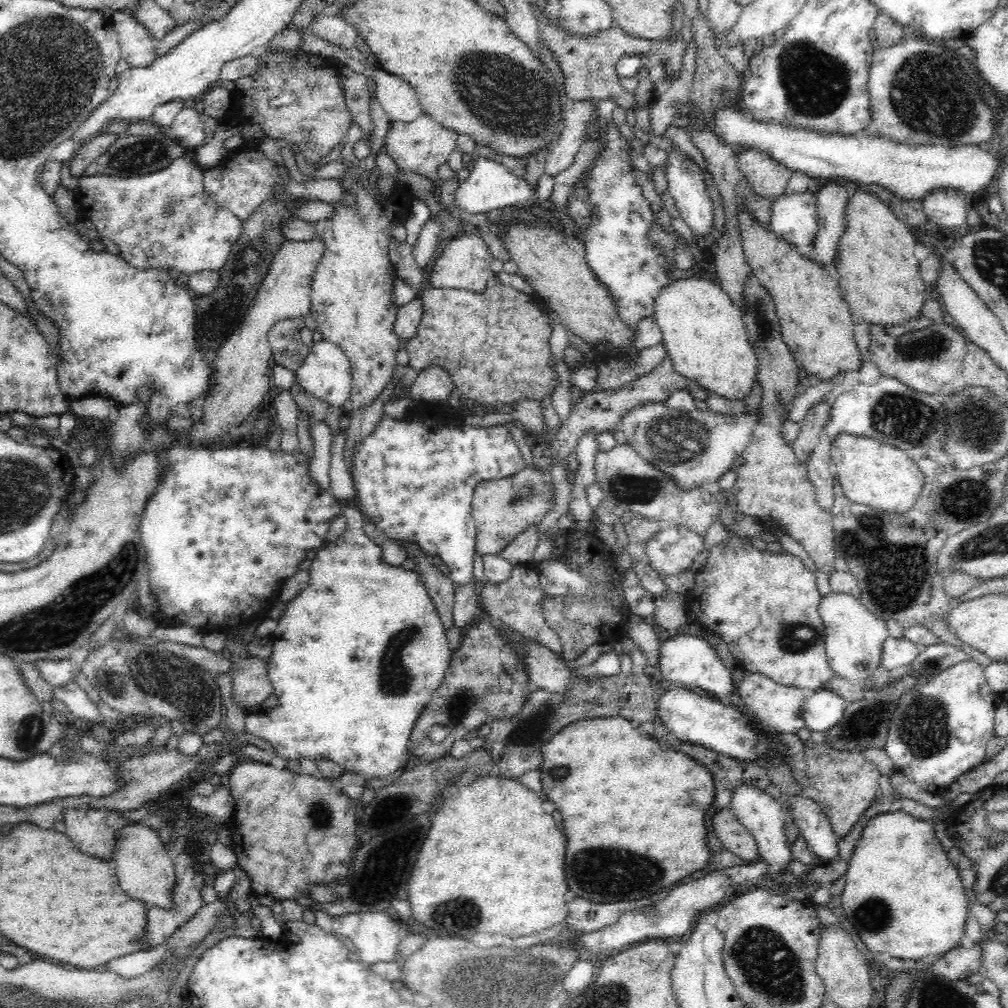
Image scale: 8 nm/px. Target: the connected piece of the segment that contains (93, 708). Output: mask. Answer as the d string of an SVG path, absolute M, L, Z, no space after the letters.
M76 681L54 687L53 691L55 698L66 704L74 716L94 725L102 726L106 722L97 706L92 703L86 691Z

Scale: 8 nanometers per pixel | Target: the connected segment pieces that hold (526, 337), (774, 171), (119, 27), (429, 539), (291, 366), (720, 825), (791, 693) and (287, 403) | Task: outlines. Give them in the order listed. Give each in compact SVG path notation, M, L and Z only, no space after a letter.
M492 276L484 292L464 289L430 288L420 292L422 317L417 336L404 344L412 374L428 367L442 367L452 379L460 396L472 400L477 409L490 411L512 409L518 401L530 399L539 403L551 396L558 386L558 375L550 352L551 321L533 294L512 288Z
M742 151L736 159L738 168L753 191L766 198L782 195L793 176L787 167L760 151Z
M113 11L109 19L118 36L121 59L131 68L146 68L157 60L156 40L131 14Z
M414 406L414 410L410 412L408 418L412 418L412 414L418 418L418 422L408 424L408 420L400 420L396 422L392 417L384 417L378 426L374 429L374 432L367 436L362 444L358 447L355 452L355 457L353 458L353 469L351 470L351 477L353 478L353 484L355 485L355 490L357 490L358 500L362 504L362 512L366 518L370 518L370 522L376 527L382 529L388 537L392 538L394 541L400 541L401 543L415 543L417 547L421 549L430 558L438 556L444 561L449 569L449 578L452 580L453 585L460 586L465 583L470 583L474 576L474 553L476 548L476 524L471 516L471 502L473 500L473 492L475 491L476 484L483 482L484 480L490 479L503 479L506 476L515 475L516 472L524 468L524 458L522 457L522 452L518 449L516 441L511 435L510 430L506 426L494 426L494 428L450 428L442 418L444 416L452 417L452 413L446 412L444 408L440 406Z
M282 320L272 326L267 336L276 365L296 372L308 356L312 345L312 331L303 320Z
M728 807L718 810L718 812L712 812L711 823L714 833L724 848L744 860L753 862L759 858L756 841L751 832L748 832L743 824L740 824Z
M745 671L737 693L740 695L742 702L748 707L748 710L756 714L757 720L764 729L770 730L770 732L774 732L778 736L786 737L794 736L796 730L805 727L800 712L803 707L803 700L808 694L805 690L776 684L776 681L768 678L768 676Z
M290 391L277 393L274 404L274 420L280 428L280 448L284 453L293 453L299 449L297 422L299 419L298 407L292 400Z

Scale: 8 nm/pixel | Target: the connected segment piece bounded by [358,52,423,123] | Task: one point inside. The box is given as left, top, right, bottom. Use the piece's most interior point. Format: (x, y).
(399, 101)

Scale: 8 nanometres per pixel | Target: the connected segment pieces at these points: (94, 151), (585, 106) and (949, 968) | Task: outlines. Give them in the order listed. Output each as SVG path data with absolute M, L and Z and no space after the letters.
M104 133L79 144L74 156L70 159L70 175L76 179L82 178L85 168L104 154L117 138L118 135Z
M589 99L584 101L576 101L574 107L564 114L563 127L560 129L560 138L556 140L556 144L553 144L549 148L547 153L547 161L545 162L544 173L548 176L557 176L560 172L567 170L567 168L574 162L576 154L578 154L579 148L586 142L585 140L585 124L593 116L594 110L598 110L598 102L590 101Z
M976 944L972 948L955 946L936 961L930 970L936 976L956 981L970 974L981 972L982 966L983 948L981 944Z

